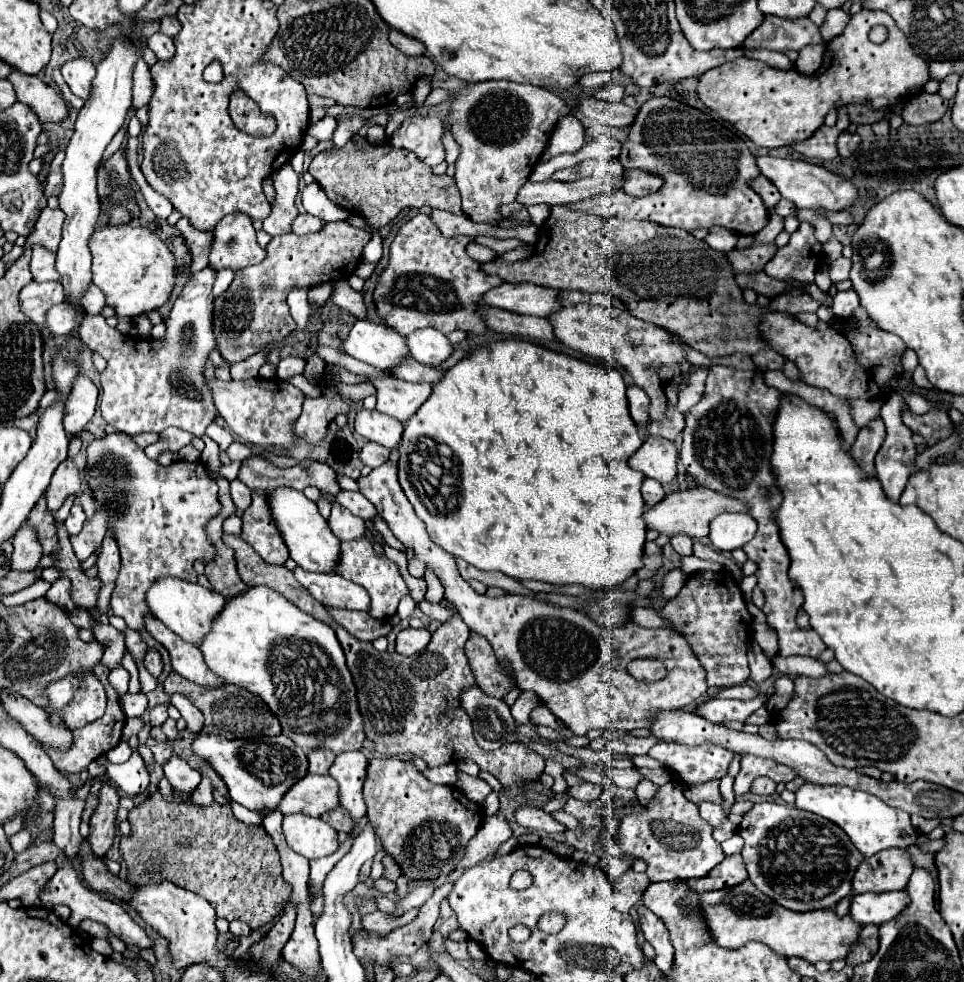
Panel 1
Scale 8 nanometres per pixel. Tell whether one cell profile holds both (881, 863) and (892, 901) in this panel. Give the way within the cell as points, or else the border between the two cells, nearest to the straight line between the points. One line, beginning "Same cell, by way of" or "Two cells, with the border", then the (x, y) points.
Two cells, with the border (855, 894), (886, 893), (889, 891), (900, 891), (907, 889)

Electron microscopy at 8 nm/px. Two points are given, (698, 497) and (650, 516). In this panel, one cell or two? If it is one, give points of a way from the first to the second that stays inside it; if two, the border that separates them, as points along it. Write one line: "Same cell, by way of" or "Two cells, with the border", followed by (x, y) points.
Same cell, by way of (659, 516)

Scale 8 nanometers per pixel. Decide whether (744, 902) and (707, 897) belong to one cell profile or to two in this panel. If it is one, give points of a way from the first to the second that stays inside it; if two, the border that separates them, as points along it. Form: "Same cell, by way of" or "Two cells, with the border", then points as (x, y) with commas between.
Same cell, by way of (725, 894)

